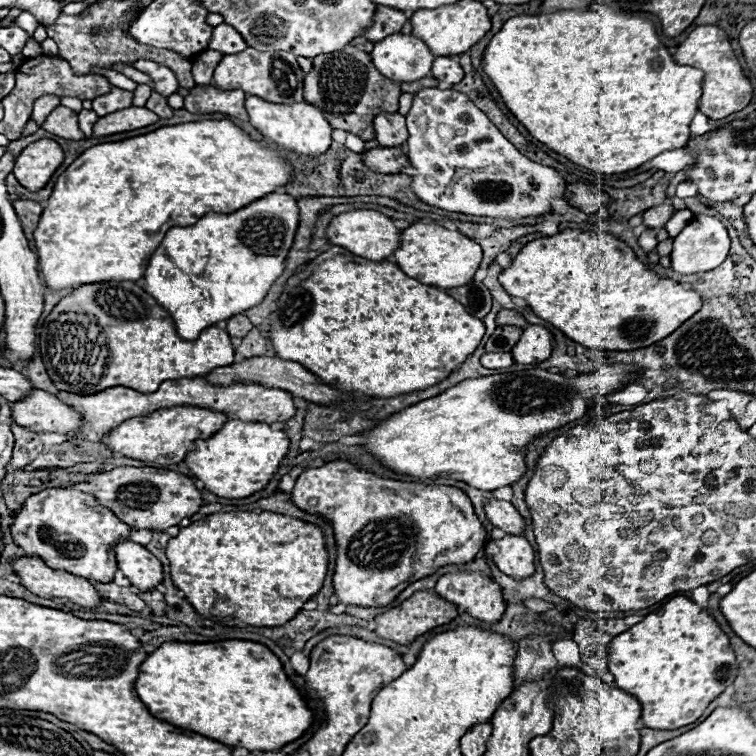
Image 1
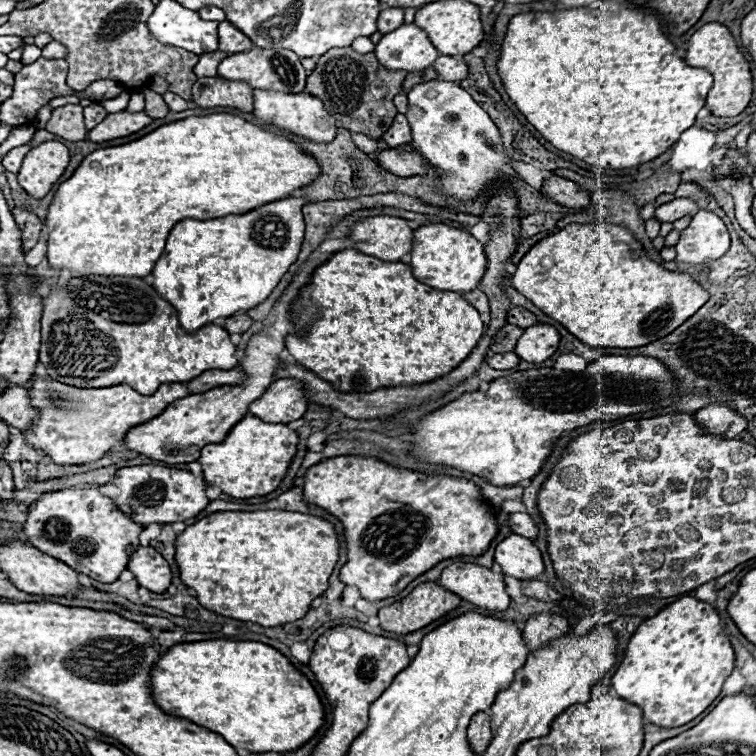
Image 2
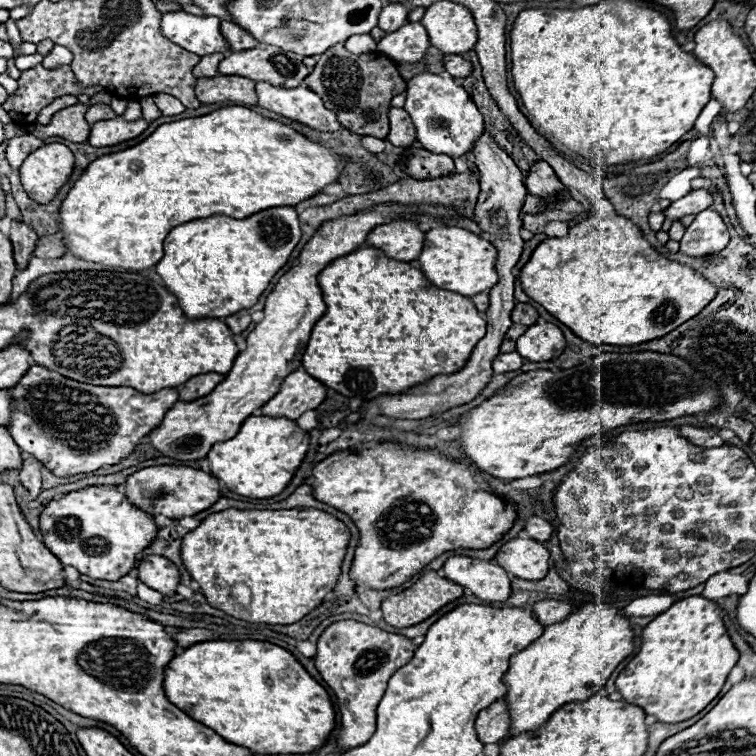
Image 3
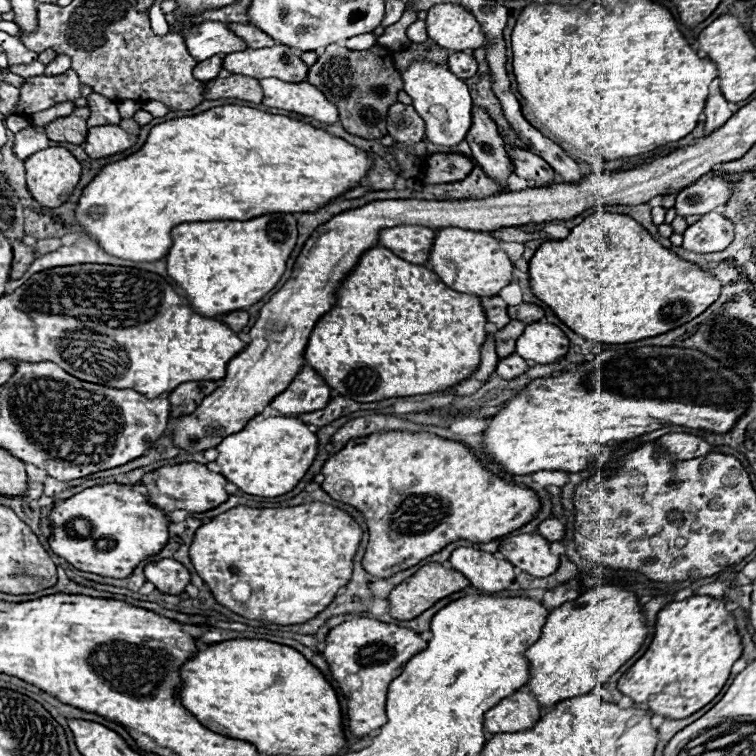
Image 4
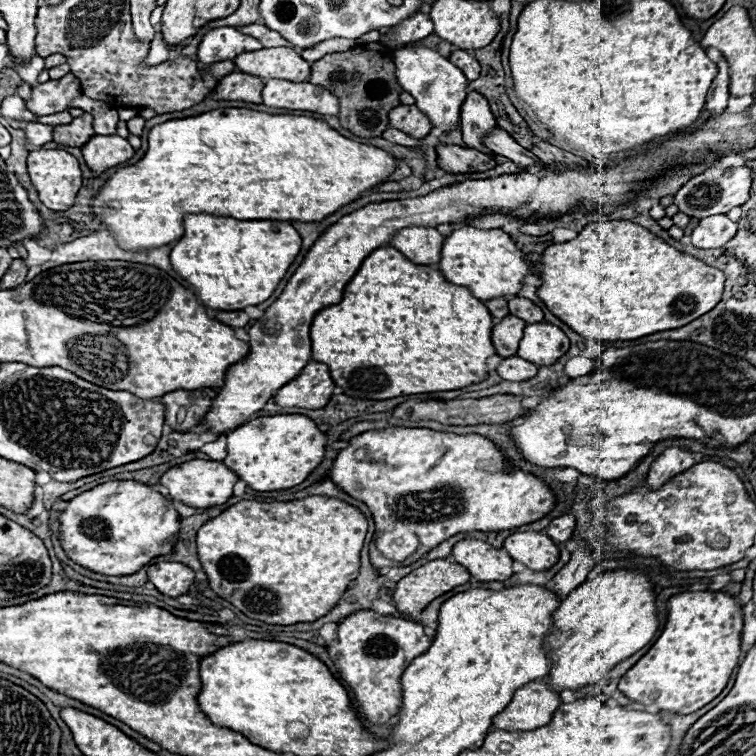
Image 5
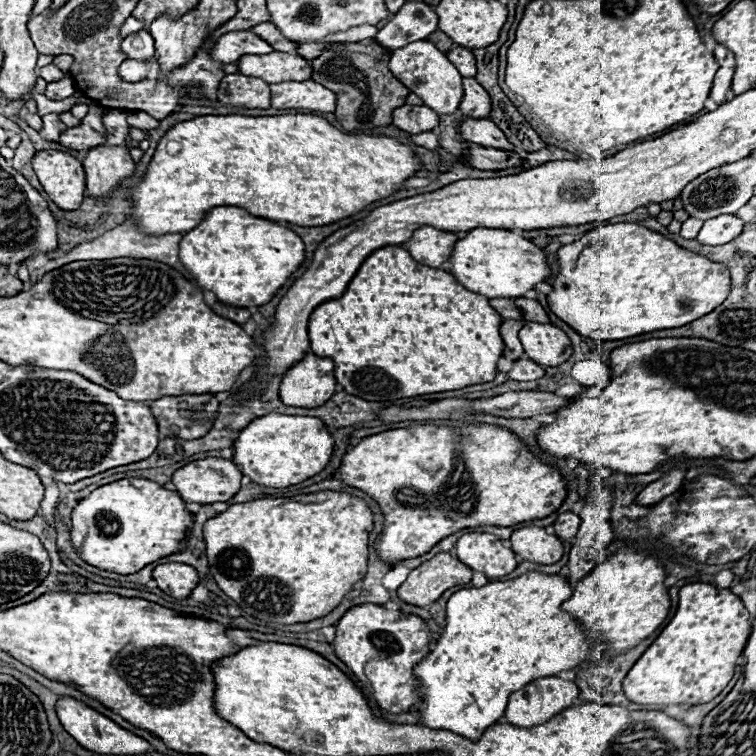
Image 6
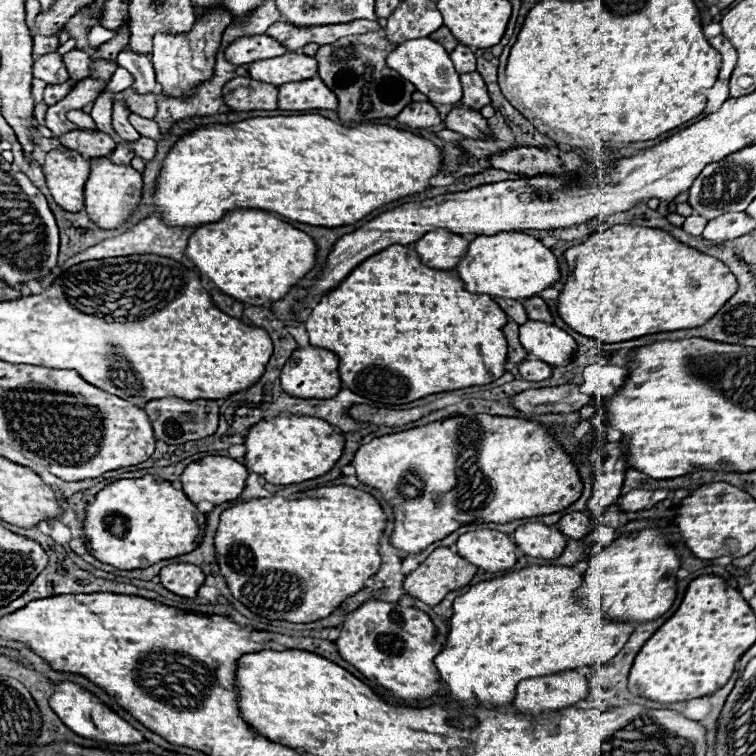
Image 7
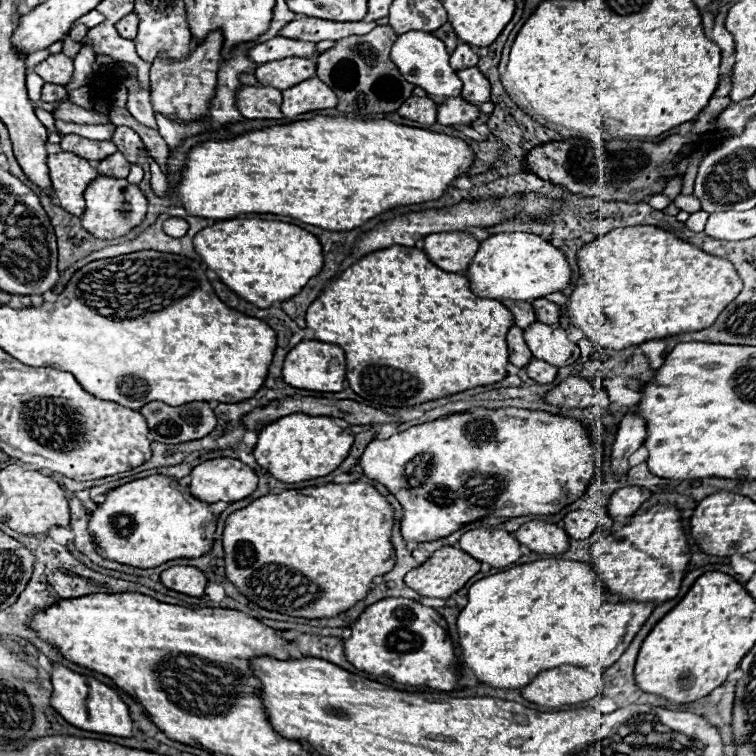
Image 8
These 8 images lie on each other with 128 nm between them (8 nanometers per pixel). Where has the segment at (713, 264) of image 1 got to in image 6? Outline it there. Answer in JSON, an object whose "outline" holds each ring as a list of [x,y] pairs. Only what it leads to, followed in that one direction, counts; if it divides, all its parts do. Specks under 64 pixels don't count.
{"outline":[[[722,214],[706,220],[696,240],[708,246],[722,246],[734,240],[742,232],[742,228],[744,228],[744,220],[740,220],[734,214]]]}

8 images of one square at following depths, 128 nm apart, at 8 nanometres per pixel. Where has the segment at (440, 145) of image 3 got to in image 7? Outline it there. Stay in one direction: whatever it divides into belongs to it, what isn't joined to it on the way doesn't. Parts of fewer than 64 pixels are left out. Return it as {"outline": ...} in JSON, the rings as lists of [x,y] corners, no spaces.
{"outline":[[[414,38],[414,40],[406,40],[398,44],[396,50],[392,50],[390,56],[386,58],[386,64],[394,68],[398,74],[402,74],[406,80],[410,80],[418,92],[428,96],[430,102],[458,104],[462,100],[460,74],[456,72],[444,46],[432,38]]]}

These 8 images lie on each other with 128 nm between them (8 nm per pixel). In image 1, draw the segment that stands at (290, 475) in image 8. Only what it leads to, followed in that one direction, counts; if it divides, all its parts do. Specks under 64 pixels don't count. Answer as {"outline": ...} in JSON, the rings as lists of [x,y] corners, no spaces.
{"outline":[[[234,418],[210,440],[198,440],[196,450],[186,456],[186,464],[208,492],[222,498],[246,498],[268,486],[280,462],[286,458],[288,446],[290,440],[282,430],[274,430],[266,422],[244,422]]]}

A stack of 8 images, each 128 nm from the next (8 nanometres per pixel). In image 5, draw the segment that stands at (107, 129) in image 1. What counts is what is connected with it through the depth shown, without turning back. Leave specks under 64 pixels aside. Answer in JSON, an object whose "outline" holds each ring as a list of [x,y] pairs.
{"outline":[[[96,134],[96,136],[92,136],[92,140],[82,148],[82,156],[84,156],[90,172],[92,172],[94,176],[100,176],[100,174],[104,174],[108,168],[114,168],[114,166],[130,160],[130,158],[134,156],[134,148],[128,144],[128,140],[124,140],[124,138],[120,138],[120,136],[98,136],[98,134]]]}

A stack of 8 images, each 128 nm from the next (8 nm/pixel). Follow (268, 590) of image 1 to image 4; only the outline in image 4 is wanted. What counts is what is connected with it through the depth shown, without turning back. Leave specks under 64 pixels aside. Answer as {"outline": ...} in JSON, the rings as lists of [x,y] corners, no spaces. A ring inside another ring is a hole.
{"outline":[[[324,502],[288,508],[234,506],[196,530],[190,558],[216,602],[250,620],[290,626],[322,612],[338,588],[346,586],[360,540],[358,522],[348,512]],[[236,582],[248,582],[252,594],[246,602],[234,602],[238,608],[232,608],[230,588]]]}

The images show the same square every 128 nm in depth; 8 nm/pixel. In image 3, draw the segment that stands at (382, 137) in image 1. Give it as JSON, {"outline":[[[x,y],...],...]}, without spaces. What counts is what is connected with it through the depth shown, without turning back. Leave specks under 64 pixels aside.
{"outline":[[[390,108],[388,120],[390,120],[390,132],[386,140],[390,144],[406,148],[416,140],[416,126],[412,124],[412,118],[404,108]]]}

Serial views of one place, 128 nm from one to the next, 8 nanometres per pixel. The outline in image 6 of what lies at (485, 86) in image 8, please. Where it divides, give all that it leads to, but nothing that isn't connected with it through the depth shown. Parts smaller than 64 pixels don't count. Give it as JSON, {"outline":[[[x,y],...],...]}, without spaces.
{"outline":[[[464,78],[464,98],[460,104],[462,114],[468,118],[486,118],[490,108],[492,102],[488,92],[474,78]]]}

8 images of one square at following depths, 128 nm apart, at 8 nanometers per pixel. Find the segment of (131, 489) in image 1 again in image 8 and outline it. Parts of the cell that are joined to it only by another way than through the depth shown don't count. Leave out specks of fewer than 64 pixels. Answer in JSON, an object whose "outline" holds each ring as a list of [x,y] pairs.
{"outline":[[[214,458],[214,460],[208,460],[200,466],[196,466],[192,470],[192,482],[190,482],[190,490],[192,494],[202,500],[202,502],[208,502],[208,504],[214,504],[214,502],[238,502],[246,496],[250,496],[258,486],[258,476],[256,472],[246,466],[244,462],[240,460],[234,460],[234,458]]]}

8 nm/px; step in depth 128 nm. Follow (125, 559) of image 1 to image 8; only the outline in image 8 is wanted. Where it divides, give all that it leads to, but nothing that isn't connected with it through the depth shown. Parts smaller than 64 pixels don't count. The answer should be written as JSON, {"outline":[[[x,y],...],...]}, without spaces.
{"outline":[[[172,566],[160,574],[160,582],[188,596],[204,596],[208,586],[208,578],[194,566]]]}

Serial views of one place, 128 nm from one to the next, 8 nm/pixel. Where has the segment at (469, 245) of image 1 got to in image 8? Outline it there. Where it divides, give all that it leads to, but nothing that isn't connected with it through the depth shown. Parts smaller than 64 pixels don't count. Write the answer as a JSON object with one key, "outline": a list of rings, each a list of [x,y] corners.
{"outline":[[[512,232],[494,234],[484,240],[466,270],[472,292],[480,298],[510,298],[510,300],[536,300],[552,292],[560,292],[570,284],[570,264],[564,252],[536,234]]]}

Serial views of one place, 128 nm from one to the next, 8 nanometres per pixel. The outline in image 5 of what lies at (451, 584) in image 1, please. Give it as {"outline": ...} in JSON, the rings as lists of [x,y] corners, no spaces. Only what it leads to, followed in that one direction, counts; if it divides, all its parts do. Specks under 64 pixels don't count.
{"outline":[[[466,538],[454,544],[454,562],[462,564],[480,582],[508,580],[512,572],[512,558],[504,548],[492,548],[488,542]]]}

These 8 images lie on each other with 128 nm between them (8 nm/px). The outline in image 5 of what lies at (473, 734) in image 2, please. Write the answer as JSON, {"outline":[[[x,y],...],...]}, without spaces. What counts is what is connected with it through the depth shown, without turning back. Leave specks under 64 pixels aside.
{"outline":[[[534,680],[528,682],[526,686],[518,688],[510,700],[510,704],[494,716],[492,728],[500,728],[500,730],[536,730],[540,726],[546,726],[552,720],[552,714],[558,710],[558,706],[562,704],[560,694],[550,690],[548,680]]]}

